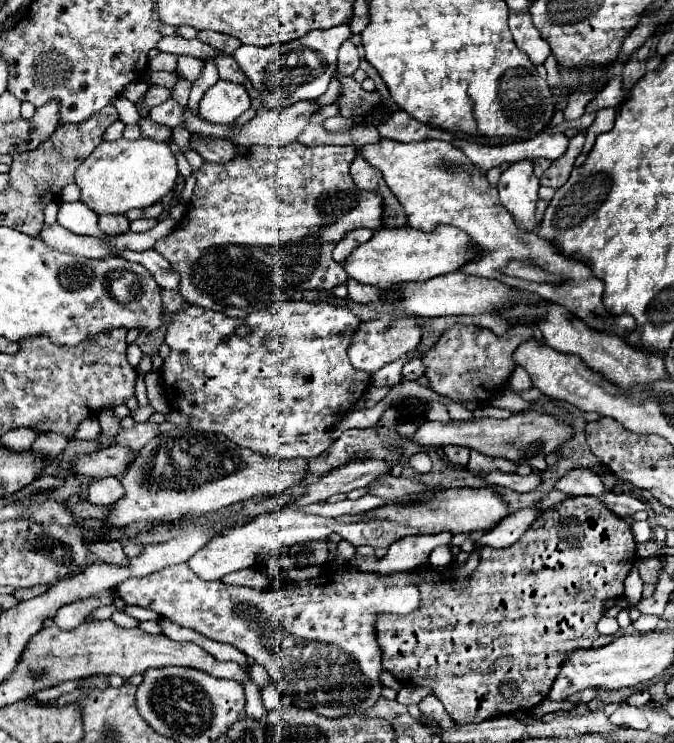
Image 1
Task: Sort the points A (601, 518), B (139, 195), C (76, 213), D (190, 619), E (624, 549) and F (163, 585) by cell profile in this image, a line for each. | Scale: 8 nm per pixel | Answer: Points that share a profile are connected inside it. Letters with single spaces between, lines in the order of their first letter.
A E
B
C
D F

